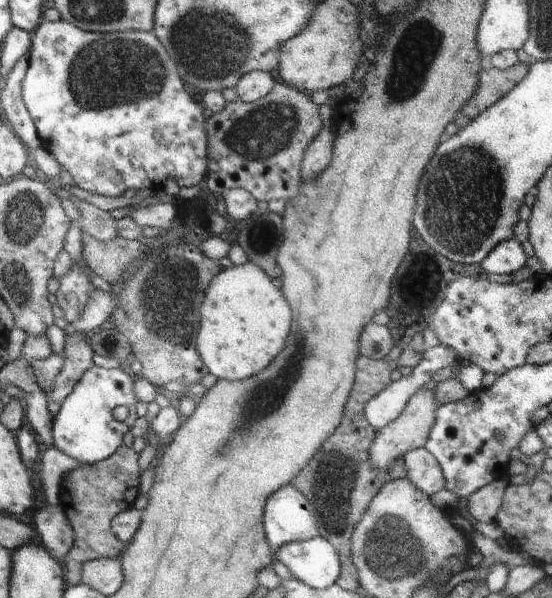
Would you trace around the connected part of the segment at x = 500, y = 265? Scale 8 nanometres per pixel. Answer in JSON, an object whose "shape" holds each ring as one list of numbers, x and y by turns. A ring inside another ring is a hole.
{"shape":[[512,238,497,245,481,266,487,274,512,275,525,266,527,259,522,245]]}

